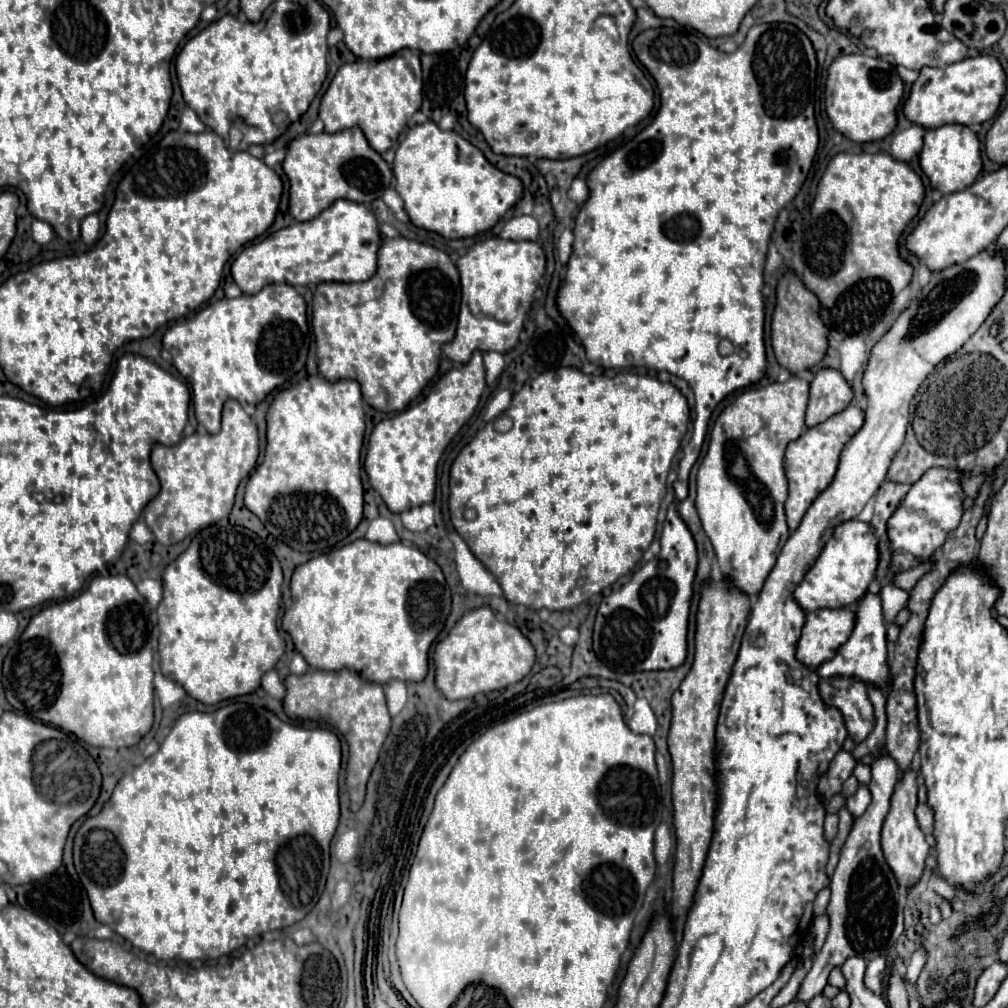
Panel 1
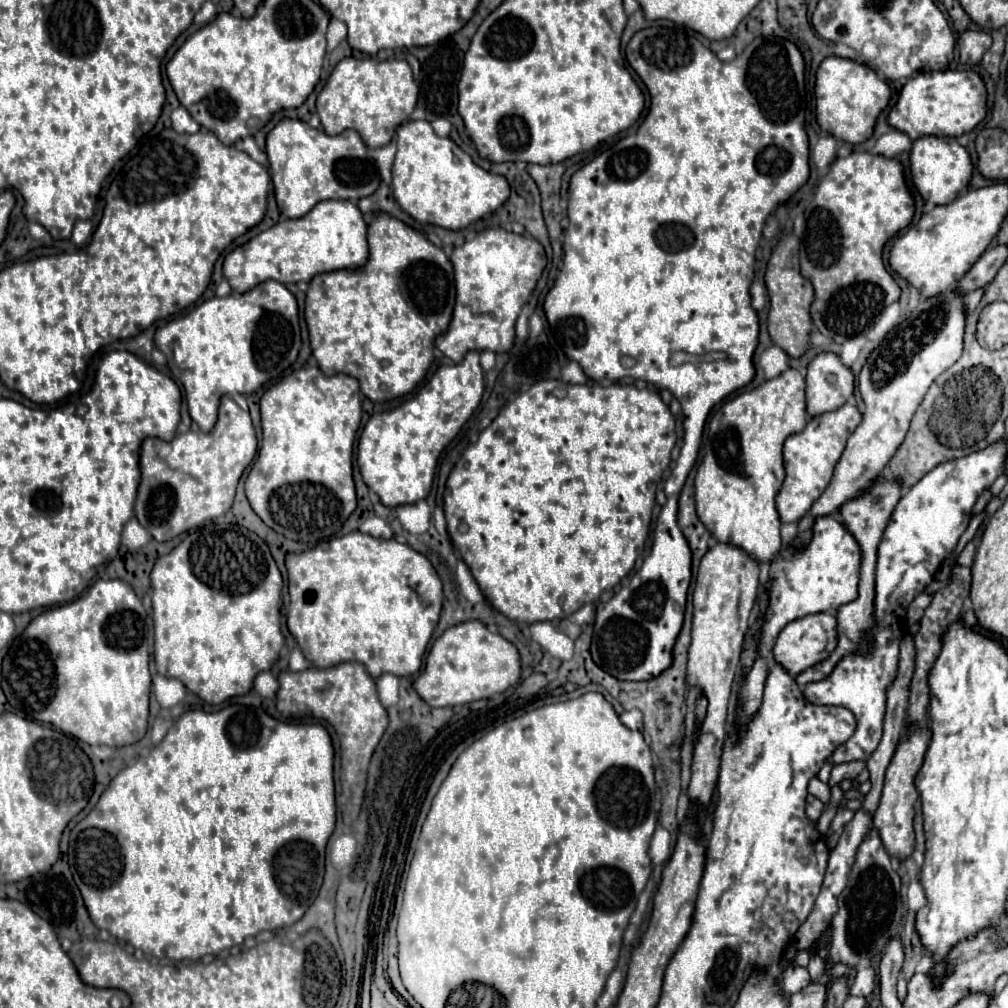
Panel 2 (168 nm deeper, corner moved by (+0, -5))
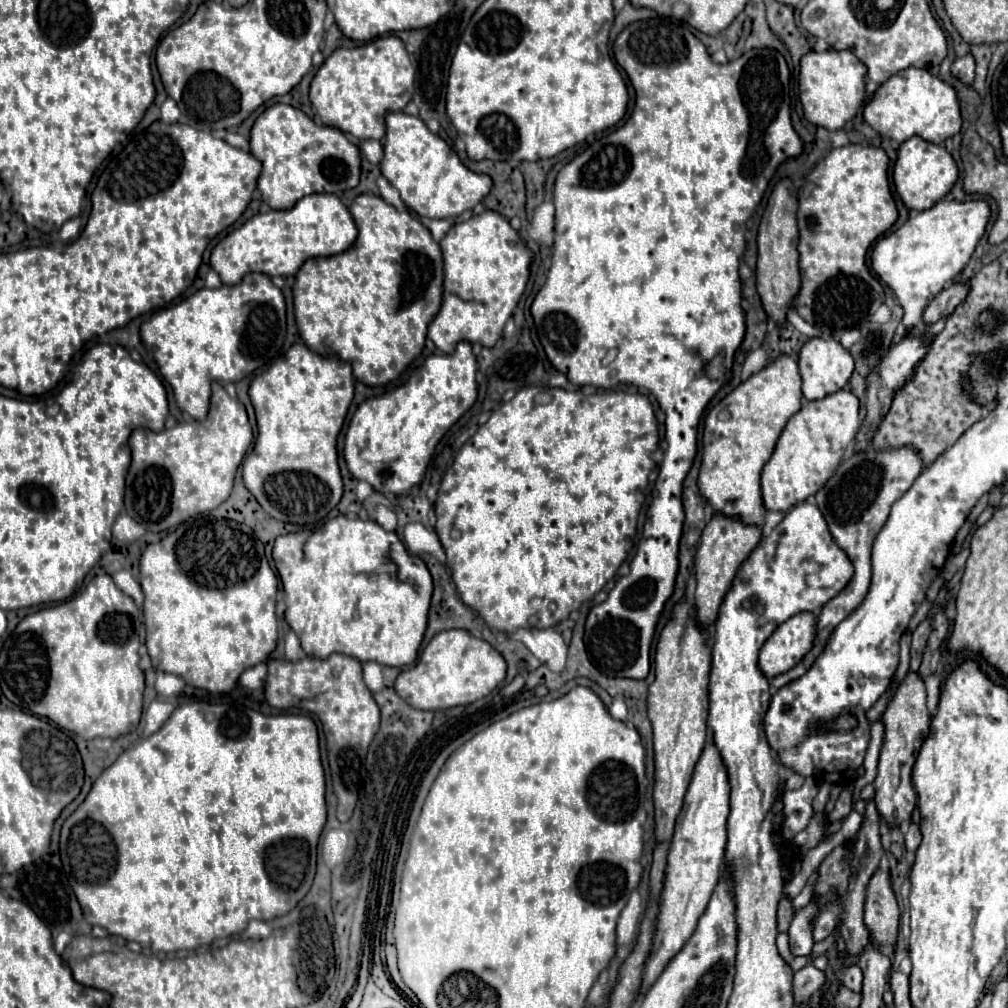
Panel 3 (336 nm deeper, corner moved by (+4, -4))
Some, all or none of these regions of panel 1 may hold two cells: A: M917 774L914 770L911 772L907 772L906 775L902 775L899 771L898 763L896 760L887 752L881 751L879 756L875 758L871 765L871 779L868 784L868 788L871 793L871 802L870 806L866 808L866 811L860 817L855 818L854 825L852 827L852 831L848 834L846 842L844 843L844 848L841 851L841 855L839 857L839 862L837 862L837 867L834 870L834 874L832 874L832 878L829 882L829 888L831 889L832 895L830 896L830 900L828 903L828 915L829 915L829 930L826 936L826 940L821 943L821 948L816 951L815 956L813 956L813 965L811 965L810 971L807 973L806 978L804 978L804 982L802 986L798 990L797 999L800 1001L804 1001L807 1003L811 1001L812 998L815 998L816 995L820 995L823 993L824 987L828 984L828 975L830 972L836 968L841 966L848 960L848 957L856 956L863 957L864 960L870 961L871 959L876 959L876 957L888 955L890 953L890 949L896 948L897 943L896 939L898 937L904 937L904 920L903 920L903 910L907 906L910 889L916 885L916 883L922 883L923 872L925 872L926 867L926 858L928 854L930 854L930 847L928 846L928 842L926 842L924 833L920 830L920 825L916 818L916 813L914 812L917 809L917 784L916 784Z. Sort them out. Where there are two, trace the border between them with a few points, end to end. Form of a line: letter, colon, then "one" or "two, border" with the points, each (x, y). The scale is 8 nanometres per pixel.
A: two, border (901, 774), (891, 794), (889, 808), (881, 825), (880, 847), (896, 882), (908, 891)

